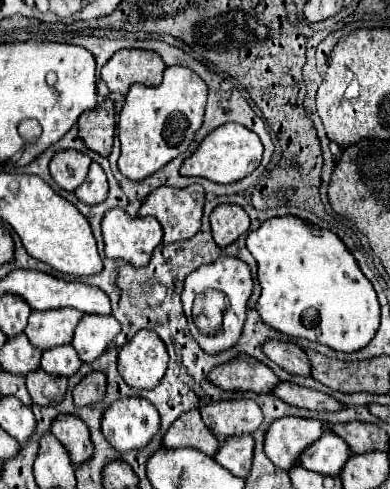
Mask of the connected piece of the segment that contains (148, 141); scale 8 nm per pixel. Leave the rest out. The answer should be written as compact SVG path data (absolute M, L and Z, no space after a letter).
M183 65L167 67L163 83L157 87L131 85L125 95L125 105L119 111L117 135L121 141L119 169L125 177L141 181L147 175L159 171L177 155L185 153L195 131L203 123L207 101L207 85L191 69Z

